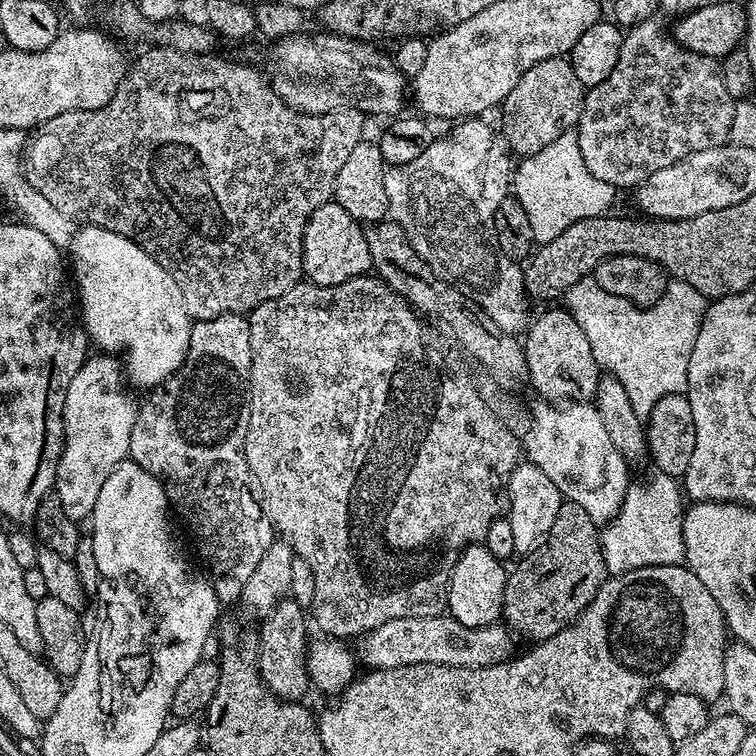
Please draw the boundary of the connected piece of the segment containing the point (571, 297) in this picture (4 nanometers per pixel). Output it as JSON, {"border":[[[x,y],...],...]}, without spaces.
{"border":[[[585,278],[574,282],[562,297],[563,307],[582,326],[582,334],[586,334],[586,342],[590,342],[590,350],[596,363],[607,375],[613,376],[626,390],[627,397],[634,408],[634,413],[646,418],[650,410],[654,410],[654,402],[666,394],[684,394],[688,390],[688,371],[690,370],[690,354],[694,351],[694,338],[698,338],[698,330],[702,326],[704,311],[709,301],[694,286],[684,280],[673,279],[660,299],[647,307],[632,304],[626,298],[618,298],[614,294],[606,294],[602,286],[594,278]]]}

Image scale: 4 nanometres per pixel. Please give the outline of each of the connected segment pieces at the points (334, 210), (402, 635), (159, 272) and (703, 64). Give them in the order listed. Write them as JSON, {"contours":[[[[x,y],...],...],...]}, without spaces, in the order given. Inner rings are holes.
{"contours":[[[[334,202],[318,206],[318,210],[310,214],[302,238],[302,262],[304,276],[319,288],[338,286],[350,278],[373,271],[370,246],[366,246],[364,228],[359,220],[346,214],[346,210],[342,210],[342,206]]],[[[451,614],[419,616],[418,618],[394,618],[372,632],[359,637],[358,656],[368,663],[369,669],[401,668],[419,664],[458,666],[459,668],[489,668],[511,660],[513,633],[503,623],[487,624],[481,628],[462,626]]],[[[90,223],[77,227],[70,255],[70,276],[78,297],[78,315],[89,341],[95,347],[97,344],[100,347],[97,349],[104,354],[124,352],[123,371],[127,379],[129,376],[138,387],[144,388],[143,390],[151,390],[167,376],[173,376],[186,358],[194,323],[182,302],[182,290],[178,290],[174,278],[130,238]]],[[[653,18],[624,32],[622,50],[618,53],[618,63],[614,66],[614,71],[610,73],[610,78],[606,78],[606,82],[598,82],[598,86],[585,91],[580,123],[574,129],[577,134],[578,149],[582,152],[582,162],[585,163],[586,169],[594,178],[612,184],[616,190],[635,189],[643,180],[650,178],[650,174],[686,158],[691,152],[716,148],[725,143],[731,134],[731,122],[734,120],[737,101],[733,100],[732,95],[726,90],[725,84],[722,83],[721,61],[715,56],[703,56],[686,50],[682,45],[676,43],[665,29],[664,32],[660,29],[658,21],[659,19]]]]}

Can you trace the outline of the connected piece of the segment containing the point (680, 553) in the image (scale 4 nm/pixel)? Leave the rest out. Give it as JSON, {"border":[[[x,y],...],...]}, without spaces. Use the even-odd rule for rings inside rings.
{"border":[[[652,474],[649,480],[644,480],[641,484],[629,483],[628,492],[624,495],[624,501],[616,512],[616,517],[603,525],[602,531],[599,533],[600,552],[604,555],[604,566],[609,573],[619,574],[646,566],[670,566],[685,563],[682,526],[686,508],[685,505],[680,505],[680,496],[682,500],[681,485],[674,476]]]}

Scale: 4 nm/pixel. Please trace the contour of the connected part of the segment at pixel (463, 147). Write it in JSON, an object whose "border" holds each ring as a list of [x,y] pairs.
{"border":[[[484,118],[461,119],[455,128],[453,136],[445,140],[433,139],[432,144],[414,158],[414,162],[397,164],[385,171],[388,216],[404,231],[410,246],[414,246],[439,280],[445,280],[473,300],[485,316],[494,318],[501,332],[520,334],[530,323],[530,297],[524,291],[524,269],[517,261],[500,253],[494,238],[494,210],[498,210],[498,202],[509,195],[510,177],[514,172],[508,139],[503,131],[496,129],[495,132]]]}

